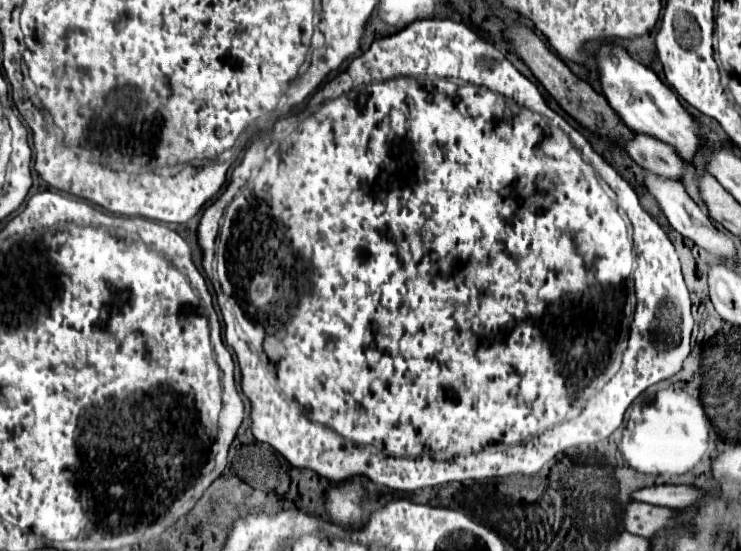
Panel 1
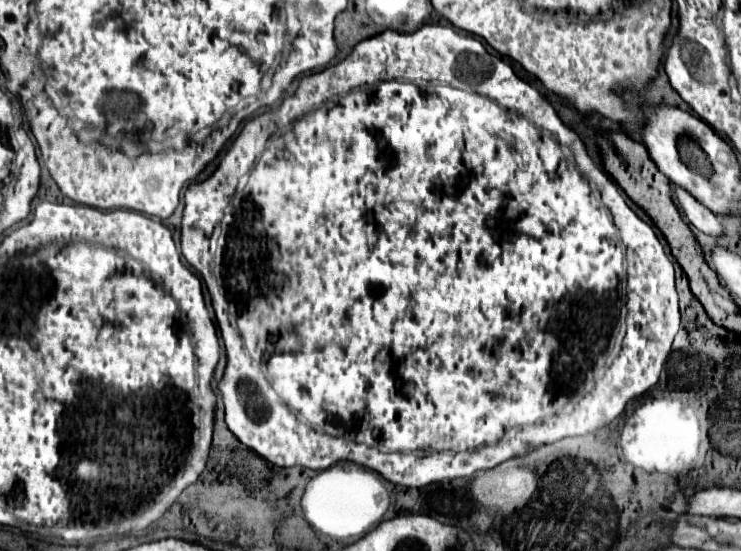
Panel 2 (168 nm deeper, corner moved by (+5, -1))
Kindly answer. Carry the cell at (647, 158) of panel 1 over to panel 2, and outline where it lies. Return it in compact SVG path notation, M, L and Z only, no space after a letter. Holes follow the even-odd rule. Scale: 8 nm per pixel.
M671 185L671 189L675 191L675 201L683 207L685 217L705 235L713 237L713 239L721 239L725 235L725 227L719 223L719 219L707 209L703 207L695 197L691 197L687 191L683 191L681 187Z

